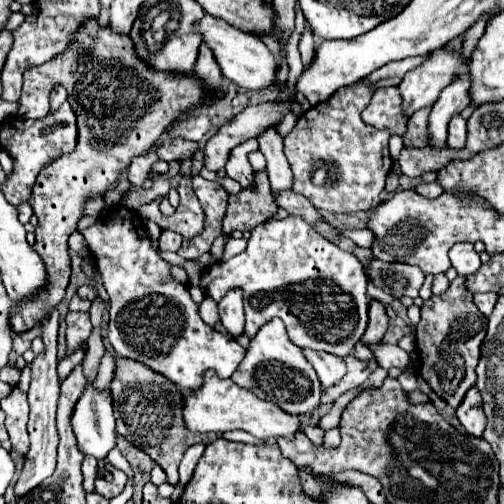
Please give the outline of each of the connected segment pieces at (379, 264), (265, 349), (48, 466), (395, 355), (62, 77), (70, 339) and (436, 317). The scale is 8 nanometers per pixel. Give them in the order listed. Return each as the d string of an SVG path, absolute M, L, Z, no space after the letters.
M371 259L371 263L365 267L365 275L371 277L375 287L397 299L401 299L403 295L415 299L425 281L423 271L419 271L417 267L407 263L385 263L381 259Z
M279 319L267 321L255 333L255 337L251 337L245 359L231 375L231 379L237 385L243 385L243 389L255 393L259 399L271 401L277 407L281 407L285 413L293 413L293 415L303 415L313 411L319 405L319 397L321 397L321 381L315 369L303 357L303 351L289 341L283 329L283 321Z
M51 317L51 321L47 321L43 325L43 341L45 341L45 349L41 355L37 355L33 359L31 367L31 387L29 387L29 407L31 407L31 415L29 415L29 437L31 437L31 447L23 465L23 473L15 485L15 495L21 497L23 493L29 493L35 485L39 485L43 479L51 477L55 473L57 467L57 443L59 443L59 433L57 433L57 425L55 425L55 411L57 411L57 399L59 399L59 375L57 375L57 317Z
M379 343L379 345L373 345L369 347L379 363L379 367L399 367L399 369L407 369L409 365L409 353L403 351L401 347L397 345L385 345L385 343Z
M87 21L83 29L79 29L79 41L75 47L71 47L63 57L57 57L55 61L49 61L49 65L39 65L27 69L23 75L23 95L19 99L19 117L31 117L41 119L45 117L45 109L49 109L49 93L55 83L63 83L65 89L69 89L69 101L79 117L79 141L75 153L63 155L55 159L51 165L47 165L47 171L39 173L35 189L31 193L31 207L33 213L39 217L39 225L35 229L35 251L41 255L43 263L47 265L49 277L51 277L51 289L47 289L47 301L31 301L27 309L19 305L13 311L11 327L13 331L25 331L31 329L37 321L43 319L43 309L53 309L63 295L65 295L69 277L71 277L71 259L67 253L67 239L77 229L79 219L85 215L85 203L89 199L101 197L119 175L129 167L131 159L135 155L145 153L151 149L161 133L189 107L195 107L205 101L205 93L201 83L195 77L179 77L179 73L153 73L151 67L143 65L139 57L135 57L135 51L131 49L129 37L115 37L111 29L99 29L97 21Z
M87 311L67 313L67 351L75 351L91 333L91 321Z
M457 275L453 279L447 293L443 293L439 297L433 295L421 307L421 321L417 323L417 353L421 359L419 373L425 377L425 381L429 381L433 391L439 397L443 397L451 407L457 407L461 403L461 399L465 397L467 389L471 385L475 385L475 379L477 379L475 367L477 367L479 357L481 357L481 343L485 339L485 333L487 333L487 317L475 307L473 293L465 287L463 275Z

